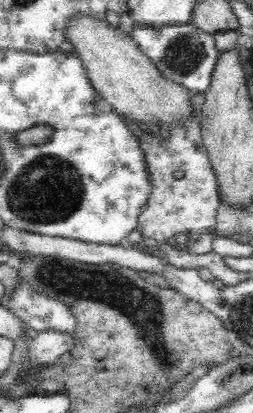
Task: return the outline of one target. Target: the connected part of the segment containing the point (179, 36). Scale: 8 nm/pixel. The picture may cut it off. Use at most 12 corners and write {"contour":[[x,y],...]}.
{"contour":[[191,22],[134,24],[140,51],[166,79],[204,94],[219,58]]}

